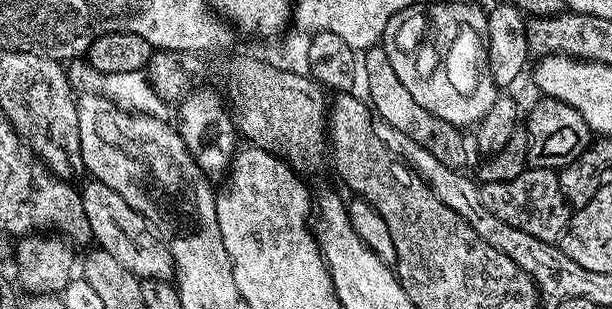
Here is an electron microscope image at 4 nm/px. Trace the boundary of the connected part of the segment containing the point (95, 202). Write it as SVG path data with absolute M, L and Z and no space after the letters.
M94 179L88 180L88 184L80 190L82 201L82 211L85 224L87 223L90 231L97 239L96 244L109 251L129 272L134 273L136 277L142 279L145 277L163 277L163 265L171 265L171 254L167 252L162 244L141 243L143 239L143 229L141 225L145 223L142 214L125 203L121 197L112 188Z

